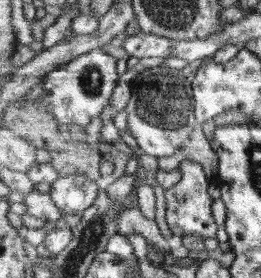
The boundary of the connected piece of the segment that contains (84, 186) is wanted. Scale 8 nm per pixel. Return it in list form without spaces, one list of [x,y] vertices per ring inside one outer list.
[[[72,174],[52,183],[51,196],[64,214],[81,214],[94,205],[102,183],[84,174]]]

